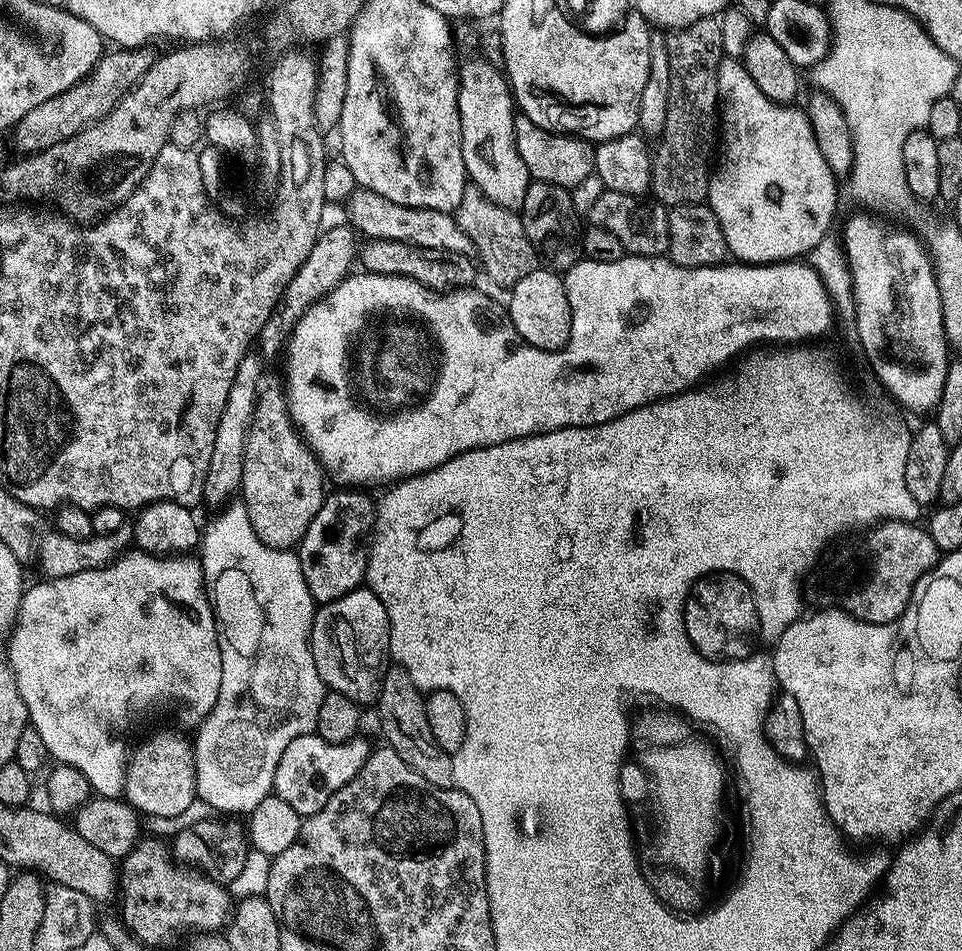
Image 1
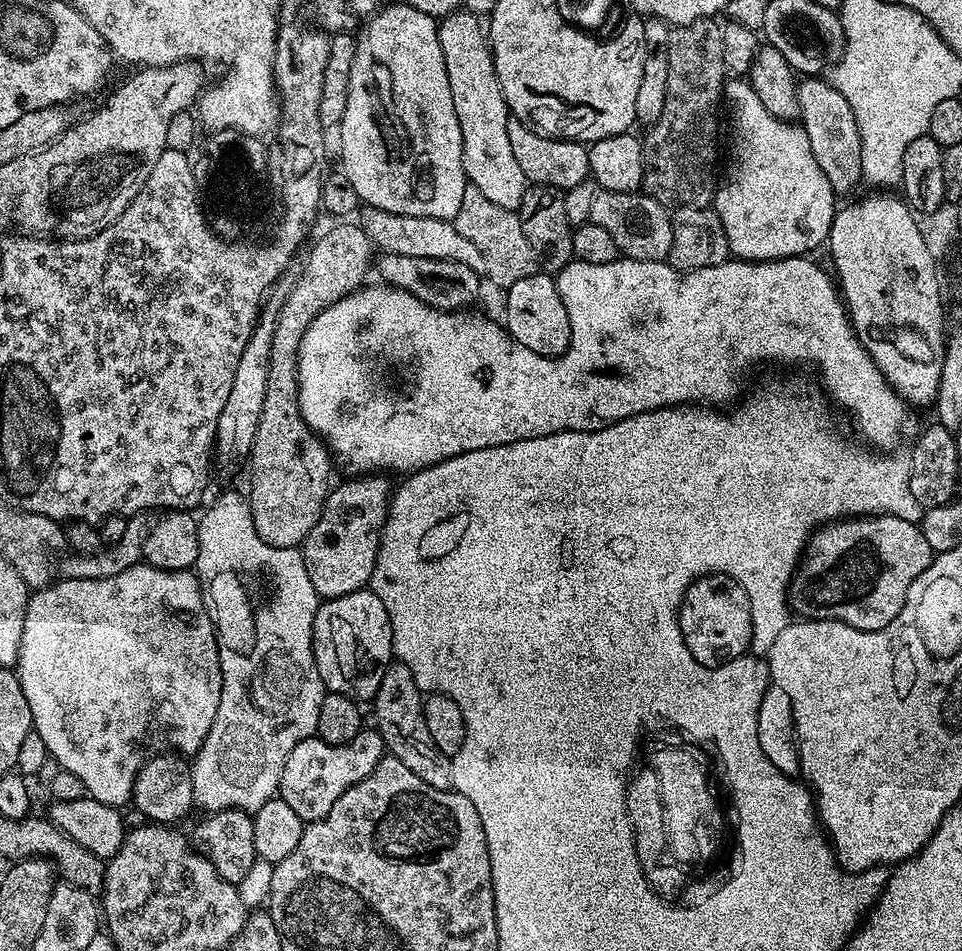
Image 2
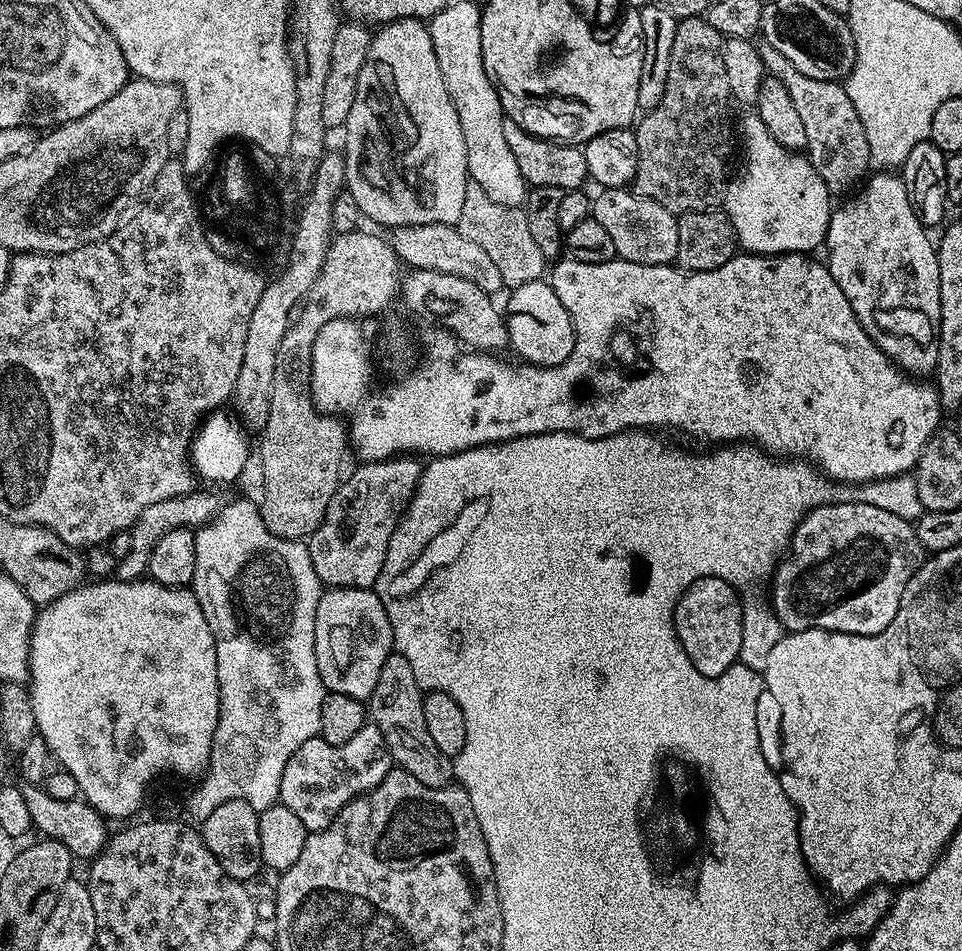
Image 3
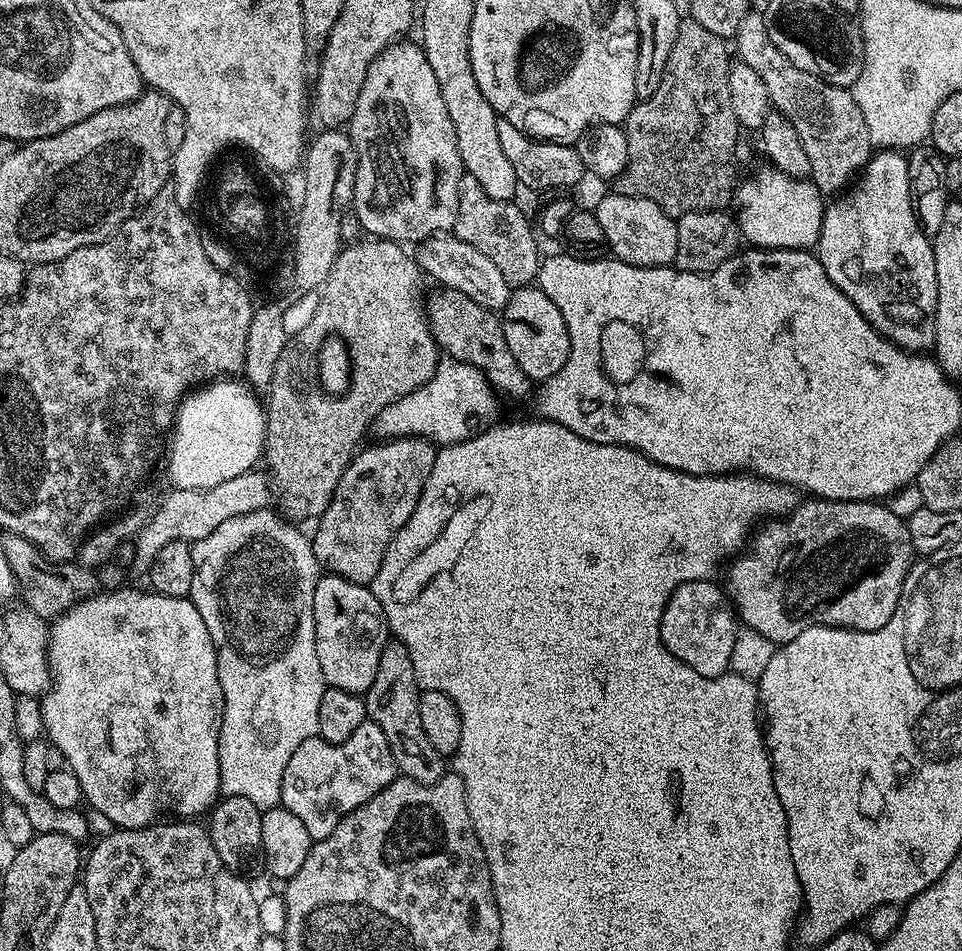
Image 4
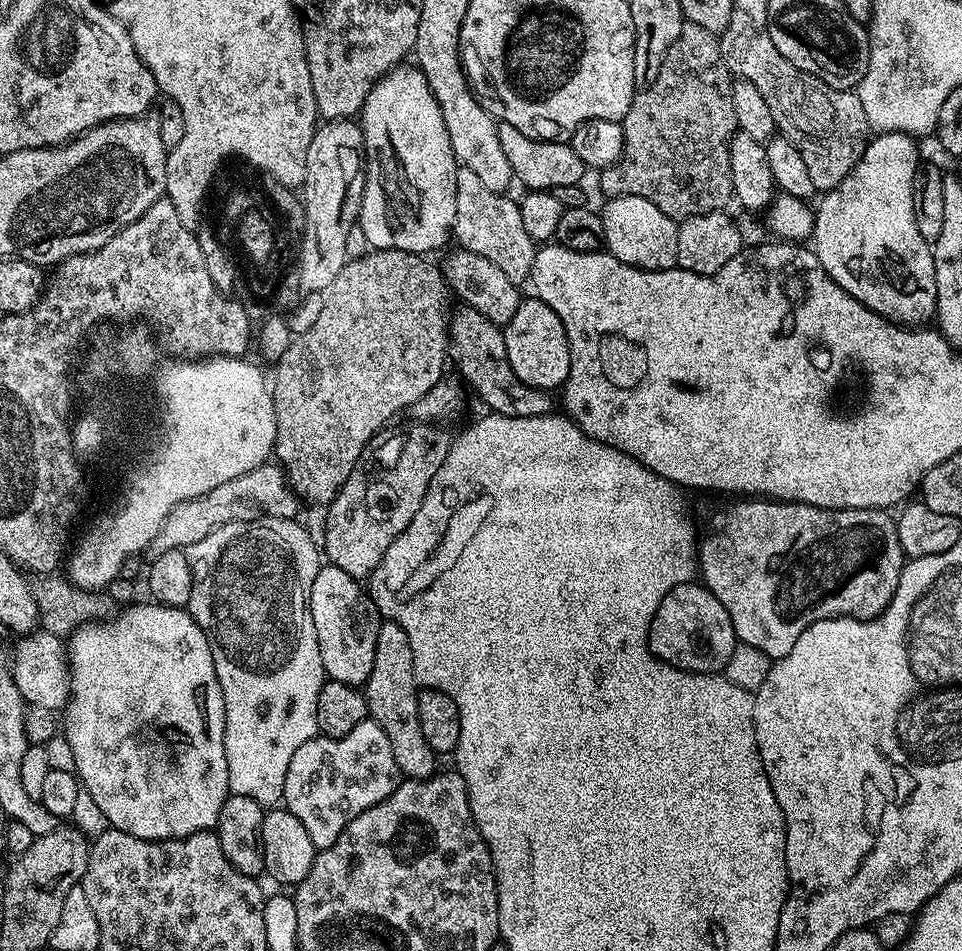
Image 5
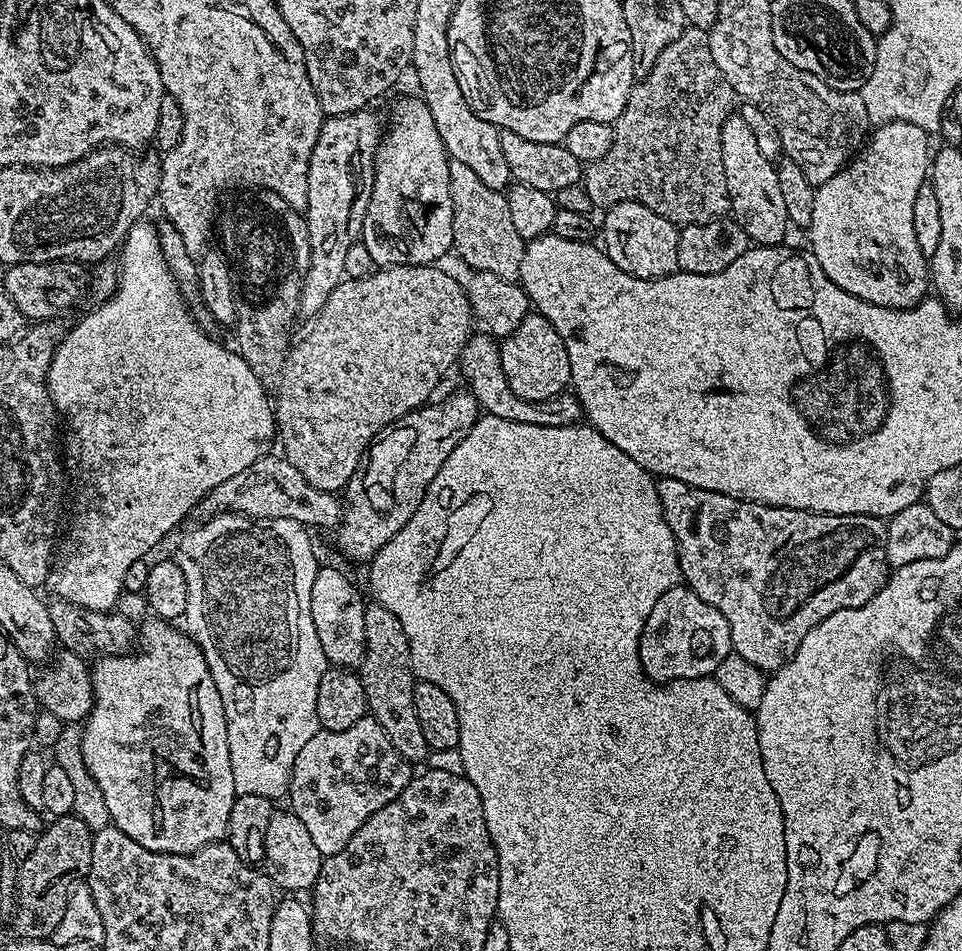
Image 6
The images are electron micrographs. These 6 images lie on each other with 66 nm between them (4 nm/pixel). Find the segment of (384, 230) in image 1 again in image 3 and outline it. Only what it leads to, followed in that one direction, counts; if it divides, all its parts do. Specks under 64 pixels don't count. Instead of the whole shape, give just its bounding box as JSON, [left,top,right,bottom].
[390,224,504,294]

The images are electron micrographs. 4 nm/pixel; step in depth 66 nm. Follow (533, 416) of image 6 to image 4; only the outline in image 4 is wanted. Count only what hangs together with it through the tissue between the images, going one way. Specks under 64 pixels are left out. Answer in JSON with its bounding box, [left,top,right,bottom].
[426,287,534,400]

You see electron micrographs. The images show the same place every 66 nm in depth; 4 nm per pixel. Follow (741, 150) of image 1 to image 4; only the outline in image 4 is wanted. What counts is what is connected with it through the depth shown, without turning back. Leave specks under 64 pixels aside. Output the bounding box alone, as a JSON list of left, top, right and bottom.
[734,166,826,250]

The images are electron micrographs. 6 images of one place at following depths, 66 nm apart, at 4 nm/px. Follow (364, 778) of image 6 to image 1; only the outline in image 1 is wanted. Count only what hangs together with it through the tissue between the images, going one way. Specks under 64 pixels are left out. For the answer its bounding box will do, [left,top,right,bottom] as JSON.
[272,734,370,818]

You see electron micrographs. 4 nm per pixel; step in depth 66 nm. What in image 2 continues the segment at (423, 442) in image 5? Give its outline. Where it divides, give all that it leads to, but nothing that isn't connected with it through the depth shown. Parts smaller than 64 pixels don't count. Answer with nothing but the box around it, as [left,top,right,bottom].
[302,474,388,600]

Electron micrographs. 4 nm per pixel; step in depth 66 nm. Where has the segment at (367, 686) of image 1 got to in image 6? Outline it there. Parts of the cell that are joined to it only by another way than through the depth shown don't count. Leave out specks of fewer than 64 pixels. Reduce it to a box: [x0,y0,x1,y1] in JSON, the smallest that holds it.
[310,567,366,670]

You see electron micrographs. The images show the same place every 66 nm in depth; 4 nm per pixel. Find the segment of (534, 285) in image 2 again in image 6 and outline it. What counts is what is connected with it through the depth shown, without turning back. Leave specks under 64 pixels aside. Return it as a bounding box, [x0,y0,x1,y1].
[499,311,572,400]

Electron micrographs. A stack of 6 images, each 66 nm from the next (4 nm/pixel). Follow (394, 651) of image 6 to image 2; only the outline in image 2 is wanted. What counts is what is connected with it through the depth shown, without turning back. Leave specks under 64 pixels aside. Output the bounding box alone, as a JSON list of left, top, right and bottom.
[374,662,454,790]

